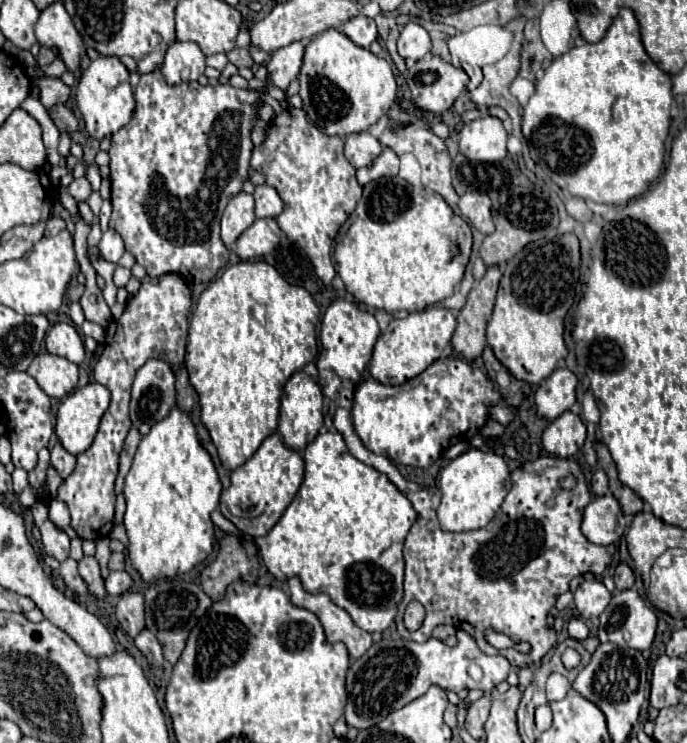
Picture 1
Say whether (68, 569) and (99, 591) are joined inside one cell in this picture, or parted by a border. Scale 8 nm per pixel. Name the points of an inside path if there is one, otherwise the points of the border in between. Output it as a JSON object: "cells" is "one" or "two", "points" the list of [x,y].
{"cells":"two","points":[[78,563],[78,571],[81,575],[81,578],[85,581],[85,584],[87,585],[89,596]]}

